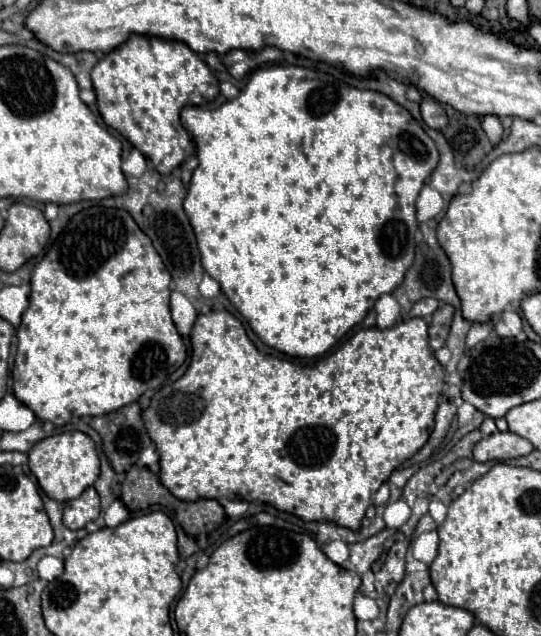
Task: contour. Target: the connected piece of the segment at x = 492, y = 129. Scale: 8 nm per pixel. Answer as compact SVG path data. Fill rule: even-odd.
M485 116L485 118L481 120L481 126L483 126L483 130L487 132L491 144L497 146L497 144L501 142L501 136L503 136L503 126L501 126L499 118L497 118L497 116Z

